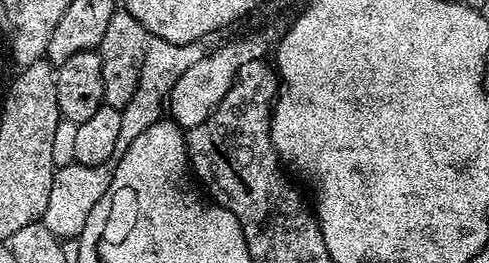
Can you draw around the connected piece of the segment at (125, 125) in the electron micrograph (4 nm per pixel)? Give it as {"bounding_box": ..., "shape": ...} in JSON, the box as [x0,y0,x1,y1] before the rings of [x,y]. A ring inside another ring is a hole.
{"bounding_box":[41,38,205,241],"shape":[[[152,38],[149,48],[144,53],[143,65],[140,69],[140,83],[137,86],[137,95],[133,102],[133,107],[124,108],[121,111],[120,127],[118,140],[115,141],[115,150],[107,162],[99,165],[83,166],[78,163],[70,163],[63,168],[61,166],[54,172],[51,185],[50,196],[47,197],[47,208],[41,218],[41,222],[58,237],[61,241],[78,238],[82,231],[83,225],[89,216],[91,209],[98,204],[104,193],[110,187],[113,168],[122,159],[128,146],[140,133],[150,127],[160,118],[162,107],[168,100],[171,89],[174,88],[175,82],[191,66],[202,59],[205,47],[202,42],[189,42],[185,45],[175,45],[173,42],[163,41],[161,38]]]}

